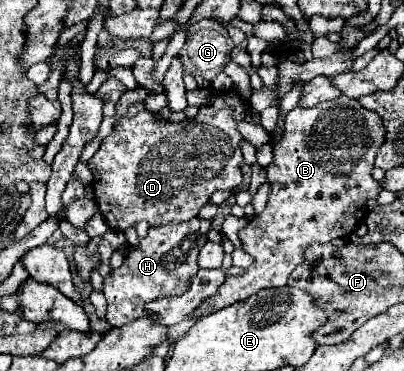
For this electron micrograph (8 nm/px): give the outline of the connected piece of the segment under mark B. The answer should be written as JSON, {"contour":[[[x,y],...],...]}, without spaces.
{"contour":[[[337,97],[333,101],[319,103],[317,107],[303,109],[295,107],[285,115],[285,131],[283,139],[273,145],[275,149],[275,161],[267,167],[267,179],[271,185],[269,201],[265,205],[265,211],[255,217],[255,221],[249,221],[241,231],[239,239],[243,241],[243,249],[255,259],[255,263],[241,275],[233,279],[225,279],[225,283],[219,287],[219,291],[201,303],[199,309],[195,309],[191,315],[207,315],[217,309],[223,309],[231,303],[245,301],[247,297],[259,293],[261,289],[277,289],[287,283],[287,277],[291,271],[303,261],[303,253],[307,245],[311,243],[329,243],[333,239],[347,237],[361,225],[367,213],[367,201],[379,197],[381,185],[373,179],[373,161],[379,153],[379,147],[385,141],[385,129],[383,121],[375,111],[363,109],[359,105],[359,99],[351,97]]]}

